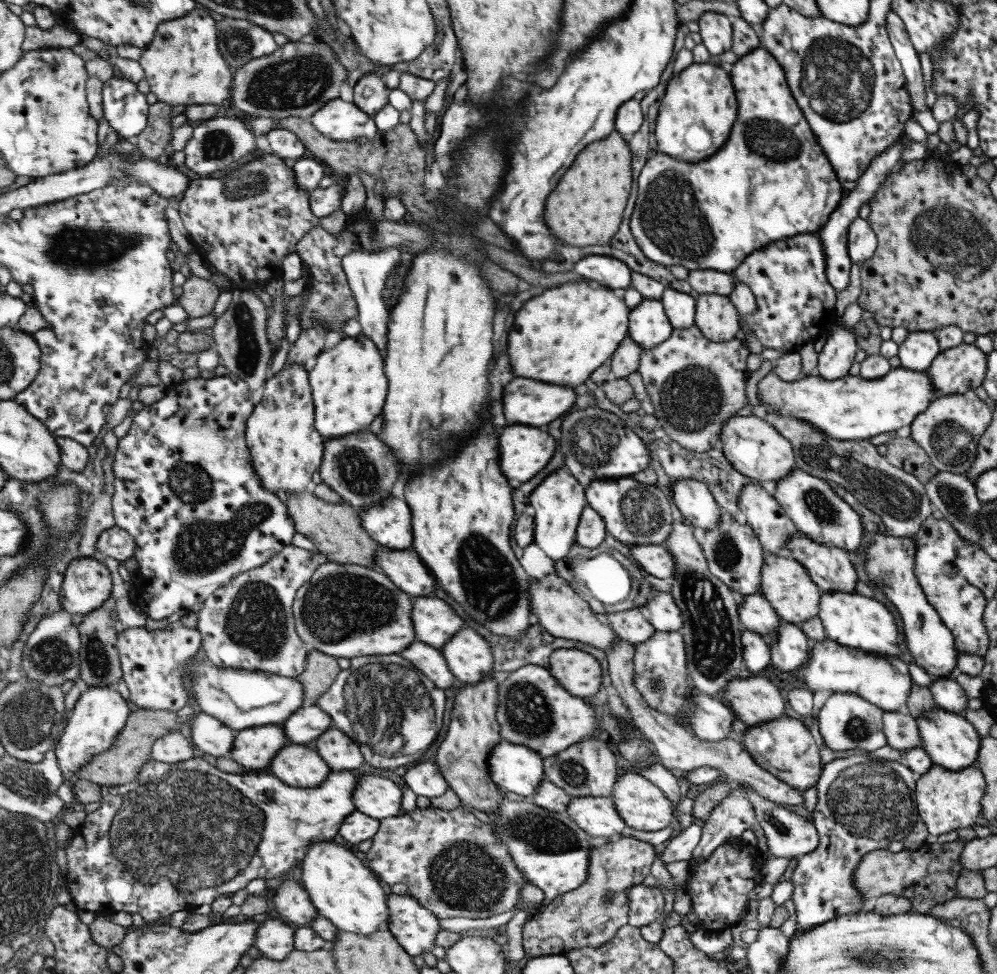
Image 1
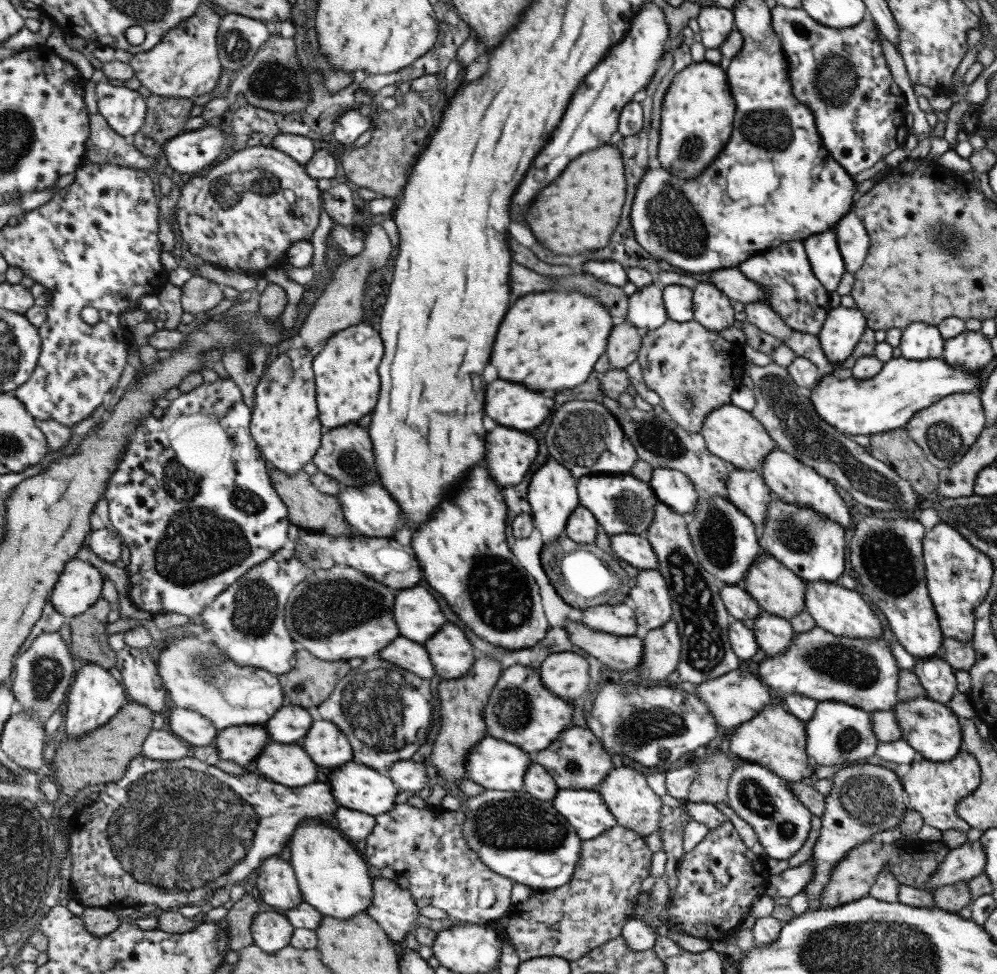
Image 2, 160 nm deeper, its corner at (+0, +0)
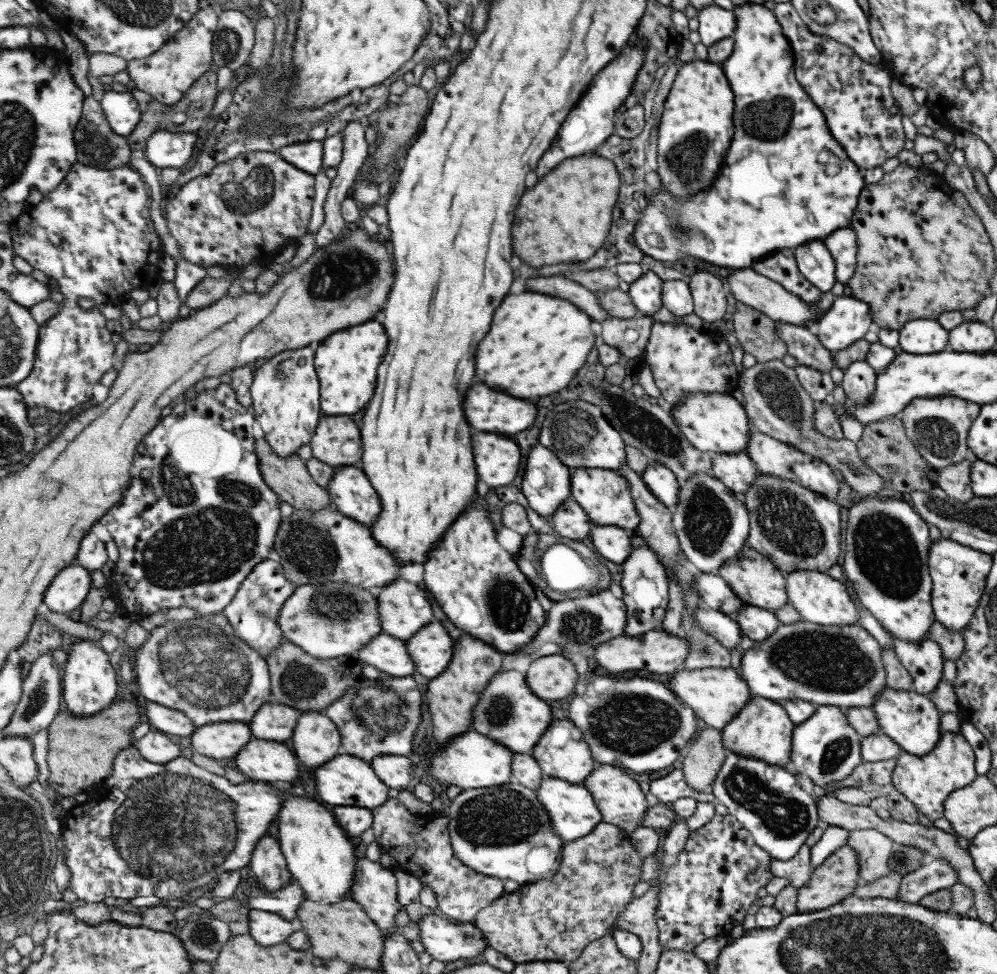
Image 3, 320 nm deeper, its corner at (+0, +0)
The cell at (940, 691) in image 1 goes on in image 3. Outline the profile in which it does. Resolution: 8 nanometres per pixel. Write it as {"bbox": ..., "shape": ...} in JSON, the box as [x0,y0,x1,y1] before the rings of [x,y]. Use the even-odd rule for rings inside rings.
{"bbox":[891,636,944,695],"shape":[[[928,636],[914,643],[897,637],[891,637],[893,654],[912,678],[911,690],[922,695],[928,695],[942,679],[942,660],[944,658],[942,657],[939,645],[935,644]]]}

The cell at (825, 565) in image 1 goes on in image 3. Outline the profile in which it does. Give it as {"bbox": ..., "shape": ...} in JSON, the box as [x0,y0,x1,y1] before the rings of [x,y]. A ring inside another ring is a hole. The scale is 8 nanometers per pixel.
{"bbox":[740,473,839,573],"shape":[[[761,473],[757,474],[755,484],[749,486],[740,498],[746,507],[749,521],[746,544],[768,558],[779,571],[793,573],[798,570],[816,570],[825,573],[836,564],[835,560],[839,556],[839,507],[835,501],[805,490],[795,482]]]}

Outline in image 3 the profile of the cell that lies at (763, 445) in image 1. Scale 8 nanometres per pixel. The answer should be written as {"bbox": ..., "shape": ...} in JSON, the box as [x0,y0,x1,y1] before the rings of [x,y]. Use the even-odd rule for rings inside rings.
{"bbox":[671,393,751,453],"shape":[[[691,393],[675,408],[671,408],[673,423],[685,435],[693,448],[709,453],[745,452],[751,429],[739,402],[730,394]]]}

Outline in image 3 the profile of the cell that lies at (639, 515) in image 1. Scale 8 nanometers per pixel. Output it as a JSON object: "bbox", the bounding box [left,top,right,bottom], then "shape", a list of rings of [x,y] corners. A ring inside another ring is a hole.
{"bbox":[570,468,639,529],"shape":[[[574,468],[570,476],[570,496],[587,513],[591,523],[613,525],[622,529],[635,529],[639,517],[629,494],[629,485],[616,470]]]}

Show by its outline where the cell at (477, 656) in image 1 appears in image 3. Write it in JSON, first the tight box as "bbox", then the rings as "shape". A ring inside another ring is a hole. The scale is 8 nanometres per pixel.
{"bbox":[405,621,454,678],"shape":[[[432,621],[405,641],[405,650],[414,670],[425,678],[435,678],[452,657],[454,640],[439,621]]]}

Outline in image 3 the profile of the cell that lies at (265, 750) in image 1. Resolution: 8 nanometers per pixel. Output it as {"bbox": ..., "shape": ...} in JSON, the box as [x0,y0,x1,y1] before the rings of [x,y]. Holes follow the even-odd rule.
{"bbox":[190,721,253,762],"shape":[[[235,721],[197,727],[190,738],[191,748],[204,756],[232,762],[253,739],[249,726]]]}

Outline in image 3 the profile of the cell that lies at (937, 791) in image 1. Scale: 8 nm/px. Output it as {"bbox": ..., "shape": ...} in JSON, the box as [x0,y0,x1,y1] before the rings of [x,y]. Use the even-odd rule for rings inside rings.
{"bbox":[889,731,976,822],"shape":[[[942,731],[933,749],[923,756],[899,754],[891,769],[889,784],[901,793],[931,822],[943,816],[943,801],[954,790],[963,788],[976,778],[973,751],[960,733]]]}

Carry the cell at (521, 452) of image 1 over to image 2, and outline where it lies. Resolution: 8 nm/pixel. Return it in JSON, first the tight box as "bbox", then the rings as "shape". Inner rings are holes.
{"bbox":[484,426,537,487],"shape":[[[496,426],[484,438],[484,469],[501,487],[520,484],[537,454],[537,442],[527,431]]]}

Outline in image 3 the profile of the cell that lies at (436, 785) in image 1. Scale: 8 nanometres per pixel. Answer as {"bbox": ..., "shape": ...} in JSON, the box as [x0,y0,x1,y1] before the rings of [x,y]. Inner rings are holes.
{"bbox":[370,755,413,789],"shape":[[[379,755],[370,765],[378,777],[390,788],[405,789],[409,784],[409,772],[413,768],[411,761],[404,756]]]}

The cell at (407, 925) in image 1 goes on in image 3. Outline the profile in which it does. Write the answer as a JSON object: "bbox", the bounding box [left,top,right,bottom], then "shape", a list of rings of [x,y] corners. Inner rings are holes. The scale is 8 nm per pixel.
{"bbox":[349,858,402,929],"shape":[[[359,858],[354,888],[349,898],[359,902],[359,906],[366,910],[366,914],[378,923],[380,929],[393,926],[393,916],[402,904],[395,900],[395,878],[393,874],[380,864]]]}

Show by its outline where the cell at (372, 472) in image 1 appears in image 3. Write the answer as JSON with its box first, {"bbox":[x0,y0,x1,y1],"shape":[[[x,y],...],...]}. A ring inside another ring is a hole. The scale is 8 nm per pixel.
{"bbox":[311,415,362,468],"shape":[[[349,415],[322,416],[311,446],[313,456],[333,468],[342,466],[362,467],[361,430]]]}

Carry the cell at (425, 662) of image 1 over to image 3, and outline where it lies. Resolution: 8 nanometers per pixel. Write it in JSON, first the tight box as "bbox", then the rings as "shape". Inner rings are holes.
{"bbox":[357,632,416,676],"shape":[[[381,632],[358,650],[357,660],[388,676],[409,676],[416,670],[404,646],[405,641]]]}

